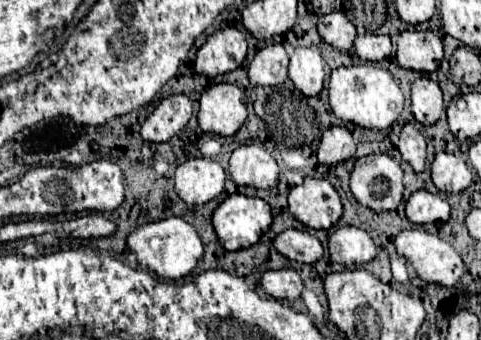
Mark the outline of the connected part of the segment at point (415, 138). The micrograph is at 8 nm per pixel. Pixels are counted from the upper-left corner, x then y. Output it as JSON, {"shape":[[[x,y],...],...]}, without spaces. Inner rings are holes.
{"shape":[[[406,124],[400,132],[398,150],[402,158],[414,168],[414,172],[422,172],[426,164],[426,140],[420,130],[412,124]]]}

